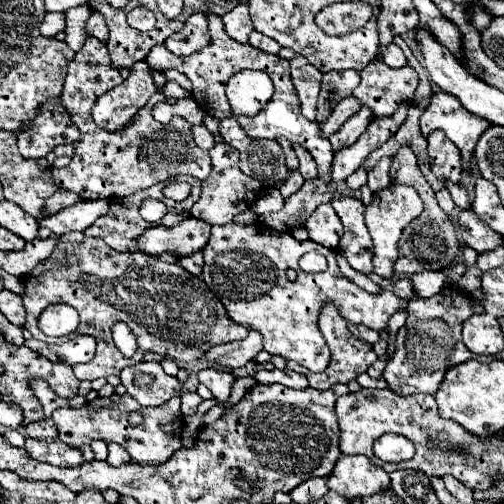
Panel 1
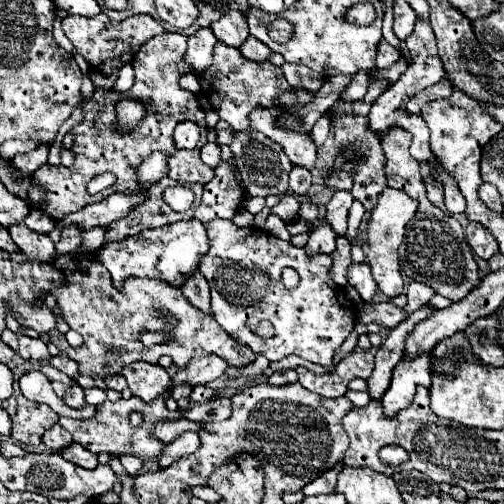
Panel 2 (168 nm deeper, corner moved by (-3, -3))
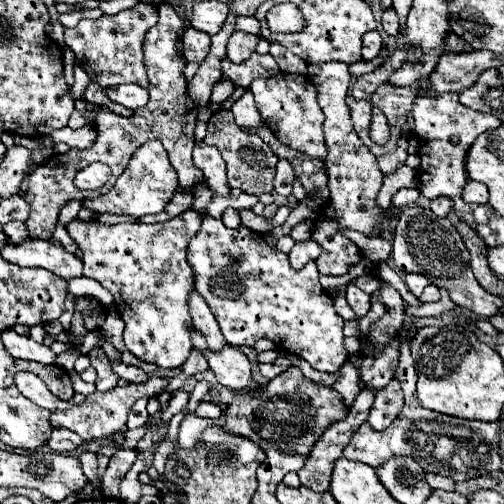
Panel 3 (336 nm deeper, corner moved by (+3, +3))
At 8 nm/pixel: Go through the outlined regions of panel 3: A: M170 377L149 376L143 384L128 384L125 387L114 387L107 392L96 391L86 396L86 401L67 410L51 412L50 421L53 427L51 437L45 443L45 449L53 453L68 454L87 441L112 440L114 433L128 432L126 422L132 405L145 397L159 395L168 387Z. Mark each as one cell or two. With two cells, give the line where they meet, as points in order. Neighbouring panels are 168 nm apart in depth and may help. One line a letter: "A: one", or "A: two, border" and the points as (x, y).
A: two, border (53, 428), (69, 428), (85, 441)

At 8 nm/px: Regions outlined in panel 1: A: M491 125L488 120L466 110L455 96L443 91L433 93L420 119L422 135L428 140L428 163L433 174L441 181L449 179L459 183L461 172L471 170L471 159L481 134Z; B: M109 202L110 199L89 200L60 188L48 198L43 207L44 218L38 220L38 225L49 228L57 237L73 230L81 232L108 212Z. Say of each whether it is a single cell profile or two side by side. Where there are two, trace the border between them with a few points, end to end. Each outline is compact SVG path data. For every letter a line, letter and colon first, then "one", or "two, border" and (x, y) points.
A: two, border (426, 137), (435, 128), (440, 129), (460, 152), (461, 164), (464, 170)
B: two, border (86, 199), (65, 208), (44, 217)

